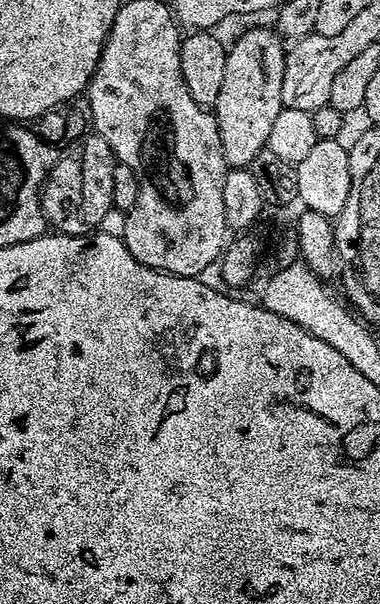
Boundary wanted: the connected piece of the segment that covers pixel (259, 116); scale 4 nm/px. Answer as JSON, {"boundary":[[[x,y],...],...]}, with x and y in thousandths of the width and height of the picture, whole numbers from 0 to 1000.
{"boundary":[[[661,45],[618,73],[597,78],[592,129],[582,139],[582,154],[571,154],[561,189],[582,220],[582,247],[592,253],[600,278],[658,278],[666,260],[676,260],[676,253],[695,250],[703,242],[729,187],[747,180],[739,167],[739,127],[750,127],[750,78],[742,78],[747,73],[737,60],[705,45]]]}

